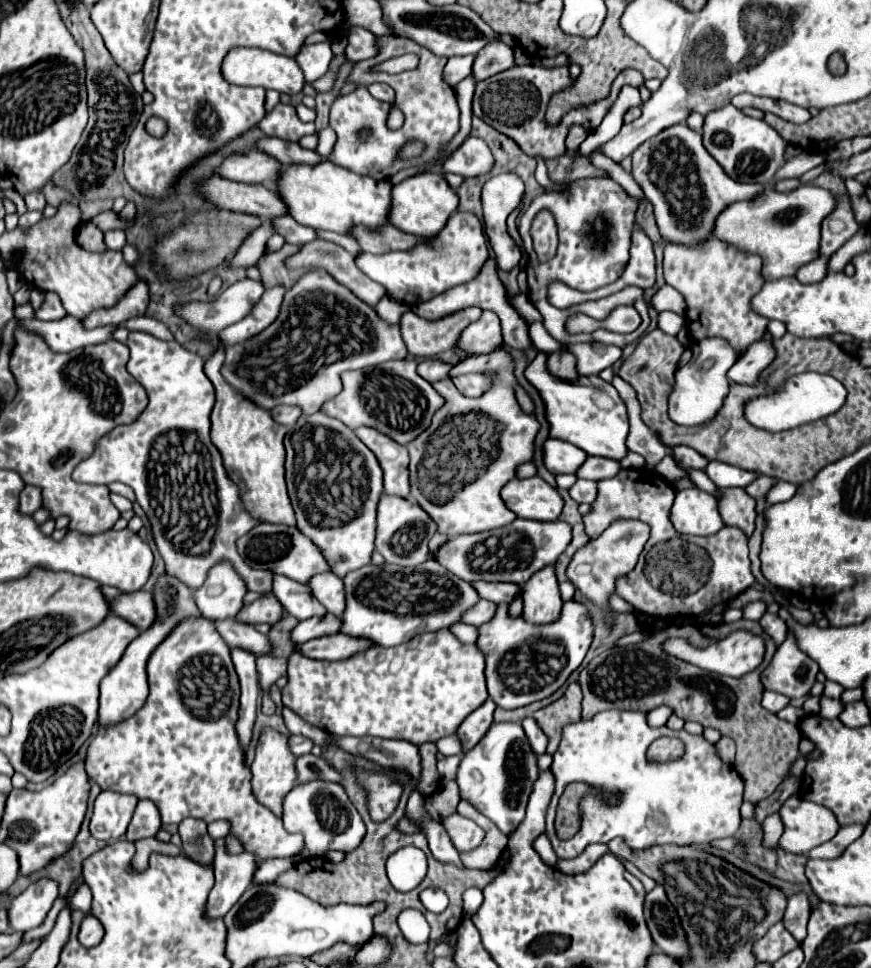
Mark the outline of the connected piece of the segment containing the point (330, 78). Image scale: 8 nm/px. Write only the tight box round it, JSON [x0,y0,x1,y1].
[312,54,346,92]

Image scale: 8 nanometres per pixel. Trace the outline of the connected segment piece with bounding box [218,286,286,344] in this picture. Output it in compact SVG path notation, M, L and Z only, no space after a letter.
M272 286L268 288L262 298L254 304L252 312L242 318L240 322L226 326L224 330L220 330L220 340L224 344L238 344L240 340L248 340L248 336L254 336L256 332L262 332L268 324L272 324L272 320L276 320L278 312L280 312L280 304L284 298L286 288L284 286Z

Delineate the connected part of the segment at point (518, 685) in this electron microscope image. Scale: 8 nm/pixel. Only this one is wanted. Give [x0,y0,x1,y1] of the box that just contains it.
[476,598,594,710]

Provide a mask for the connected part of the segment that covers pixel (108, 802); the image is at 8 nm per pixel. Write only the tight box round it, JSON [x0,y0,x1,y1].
[90,792,138,842]

